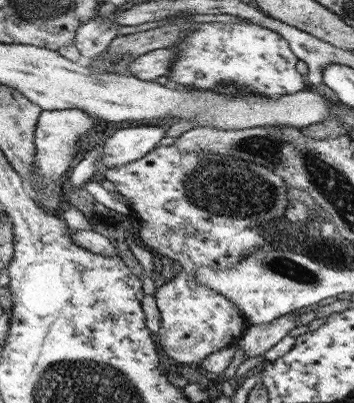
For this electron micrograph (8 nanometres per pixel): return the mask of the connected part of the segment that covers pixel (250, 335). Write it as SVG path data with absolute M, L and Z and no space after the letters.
M286 313L268 324L248 325L236 342L244 349L245 358L266 354L268 349L286 338L295 327L294 320L298 315Z

